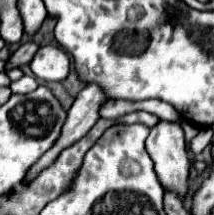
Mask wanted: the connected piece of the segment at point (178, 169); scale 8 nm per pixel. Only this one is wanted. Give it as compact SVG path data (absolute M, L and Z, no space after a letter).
M159 120L147 136L147 152L155 162L155 172L163 188L171 188L183 198L187 192L189 158L185 152L181 124Z

